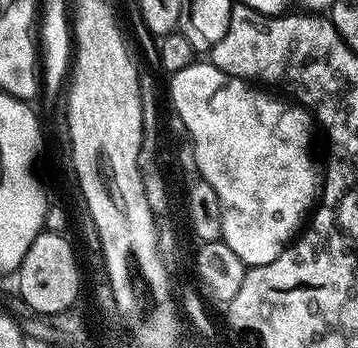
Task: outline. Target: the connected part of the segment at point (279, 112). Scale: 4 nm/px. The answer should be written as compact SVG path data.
M208 61L189 63L187 67L180 69L175 75L169 76L168 82L170 82L170 99L174 102L173 114L178 116L182 122L184 131L190 134L188 139L193 146L196 170L198 169L199 173L202 174L199 176L205 183L212 185L212 189L216 189L216 197L220 197L220 205L222 206L221 242L226 243L228 249L232 249L232 253L236 253L236 257L240 257L240 261L246 264L247 268L268 265L268 261L276 261L276 257L280 257L282 250L299 234L300 228L307 222L308 216L320 195L320 171L319 168L318 171L314 168L314 159L310 156L310 123L312 127L310 112L297 102L285 103L284 100L277 99L274 95L266 96L264 92L257 91L257 89L262 89L251 85L245 79L237 79L220 69L216 69Z

